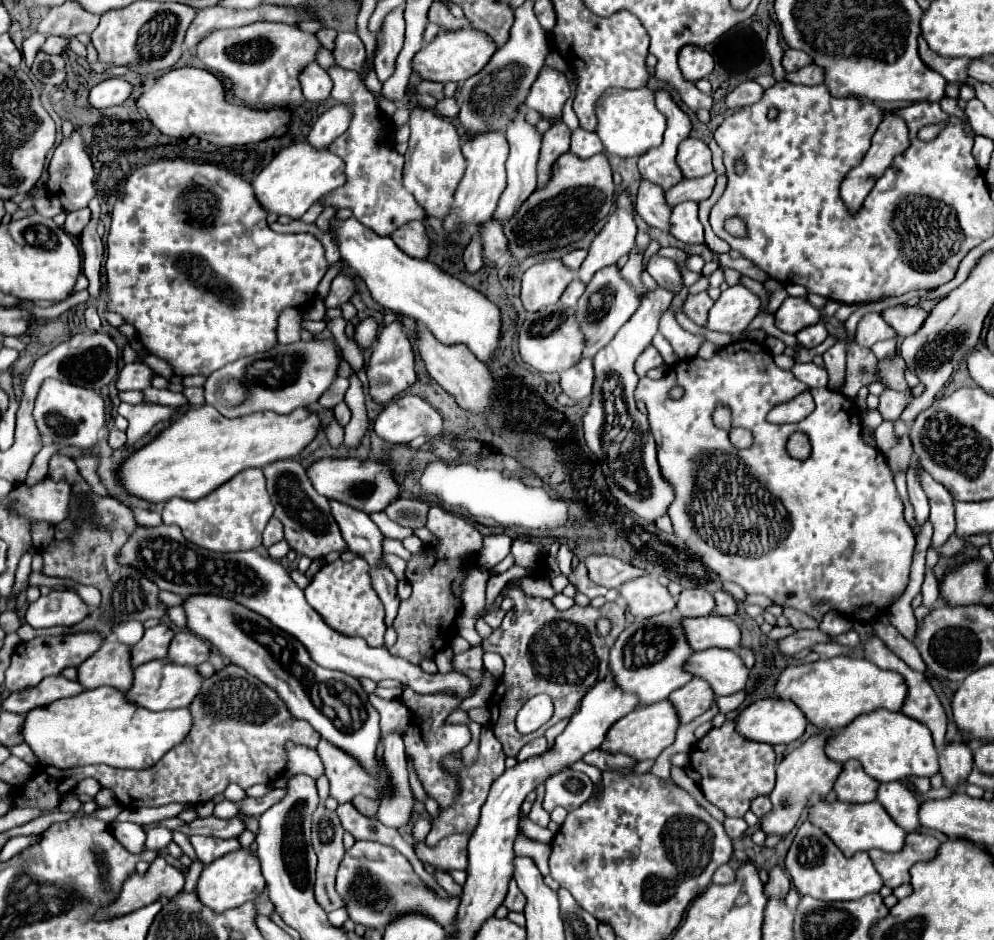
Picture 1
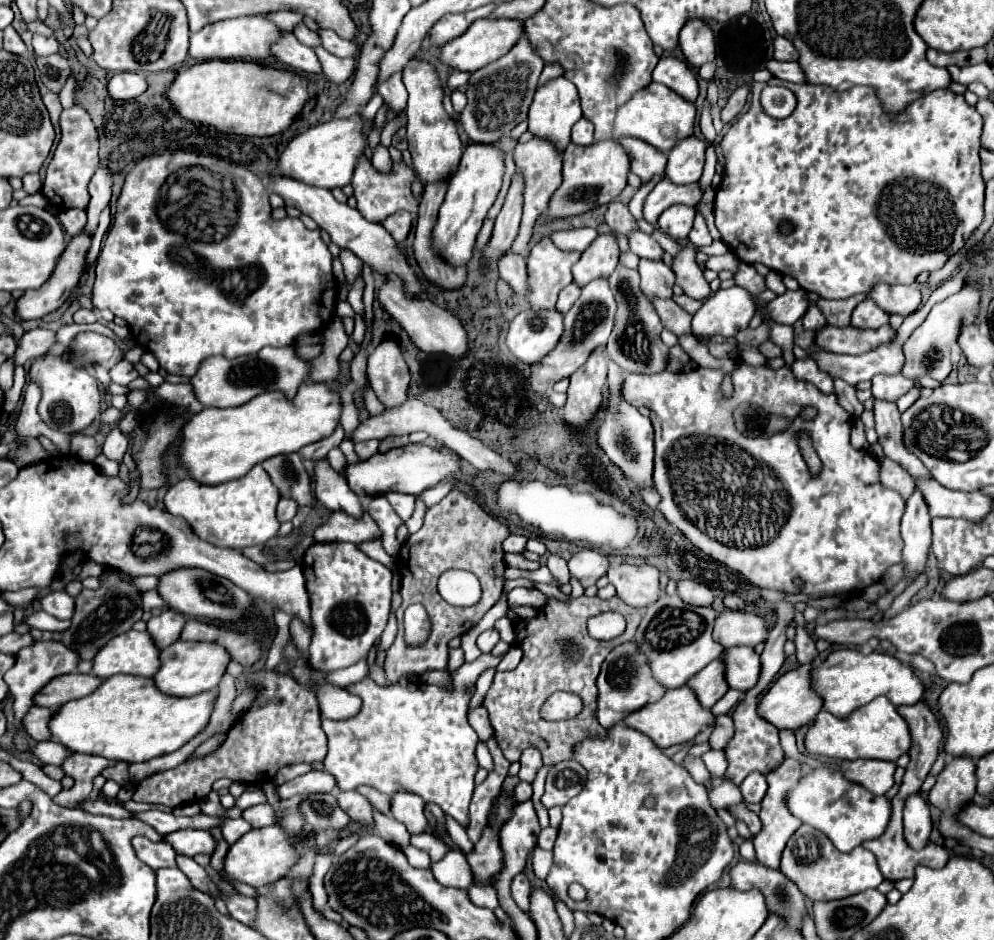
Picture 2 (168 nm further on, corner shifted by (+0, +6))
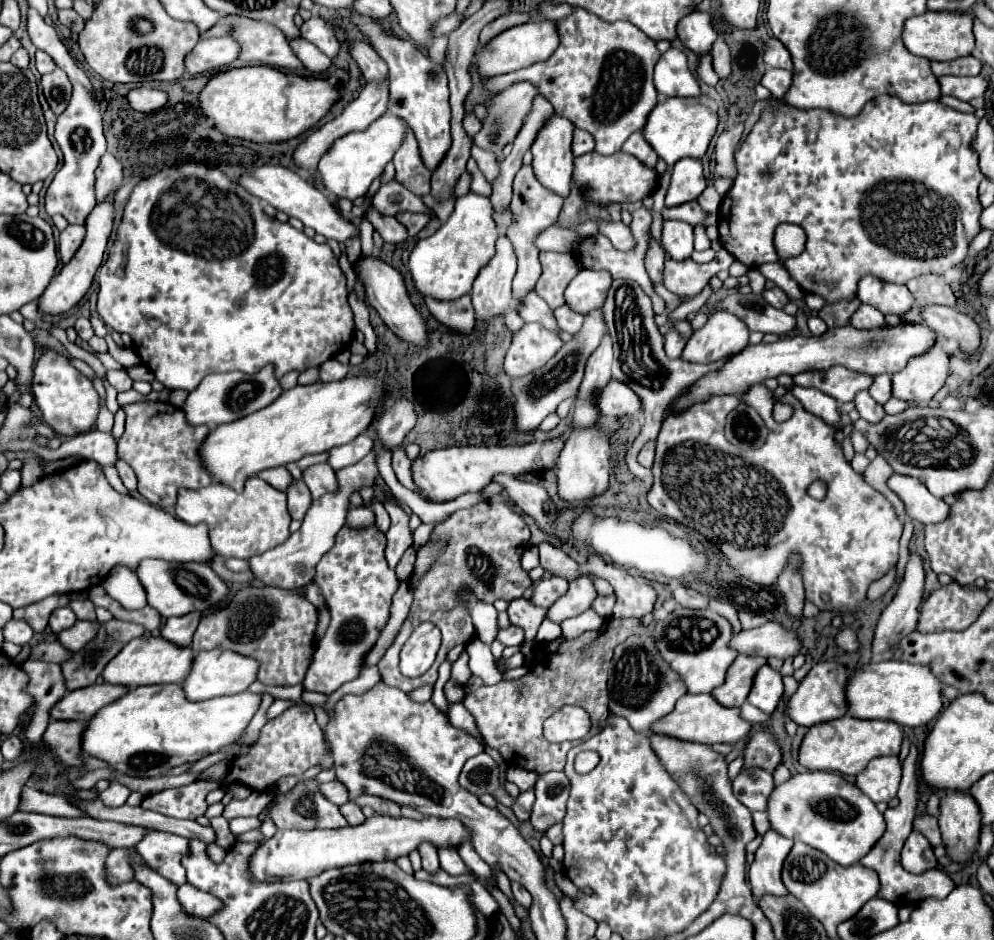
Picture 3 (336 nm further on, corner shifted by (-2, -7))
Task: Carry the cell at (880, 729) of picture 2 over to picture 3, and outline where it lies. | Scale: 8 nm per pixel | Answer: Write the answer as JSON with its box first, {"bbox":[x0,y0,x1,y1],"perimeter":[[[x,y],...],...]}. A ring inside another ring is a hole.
{"bbox":[800,715,902,775],"perimeter":[[[844,715],[834,721],[818,723],[808,729],[800,745],[800,765],[812,771],[836,771],[842,775],[858,775],[868,761],[880,755],[898,755],[902,745],[902,727],[892,721],[860,721]]]}

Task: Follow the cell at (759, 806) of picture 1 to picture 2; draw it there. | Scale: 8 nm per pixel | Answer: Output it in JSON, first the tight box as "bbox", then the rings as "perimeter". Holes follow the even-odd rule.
{"bbox":[740,772,768,804],"perimeter":[[[750,772],[748,778],[744,778],[744,782],[740,784],[740,790],[742,790],[742,796],[748,804],[752,802],[762,802],[766,790],[768,790],[768,784],[766,784],[766,776],[760,774],[760,772]]]}

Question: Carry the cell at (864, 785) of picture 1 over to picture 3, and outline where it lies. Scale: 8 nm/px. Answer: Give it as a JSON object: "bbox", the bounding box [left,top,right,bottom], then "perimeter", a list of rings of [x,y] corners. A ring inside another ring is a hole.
{"bbox":[856,757,902,803],"perimeter":[[[878,757],[868,763],[868,767],[856,777],[856,787],[864,791],[874,803],[890,801],[896,797],[900,783],[902,765],[898,757]]]}

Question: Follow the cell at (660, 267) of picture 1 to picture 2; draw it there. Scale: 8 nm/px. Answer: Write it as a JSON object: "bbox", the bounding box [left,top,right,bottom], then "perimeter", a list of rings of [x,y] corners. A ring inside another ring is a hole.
{"bbox":[628,230,664,258],"perimeter":[[[634,230],[628,234],[628,246],[640,258],[662,258],[664,252],[660,244],[650,234],[644,234],[642,230]]]}

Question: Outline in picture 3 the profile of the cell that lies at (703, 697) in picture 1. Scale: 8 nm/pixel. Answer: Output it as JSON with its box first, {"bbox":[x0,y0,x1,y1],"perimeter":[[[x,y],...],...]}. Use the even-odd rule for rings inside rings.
{"bbox":[710,655,766,707],"perimeter":[[[738,655],[732,667],[728,667],[726,681],[720,687],[714,687],[710,695],[722,705],[722,707],[740,707],[746,701],[746,695],[752,687],[752,677],[760,665],[764,665],[766,659],[762,657],[750,657],[750,655]]]}

